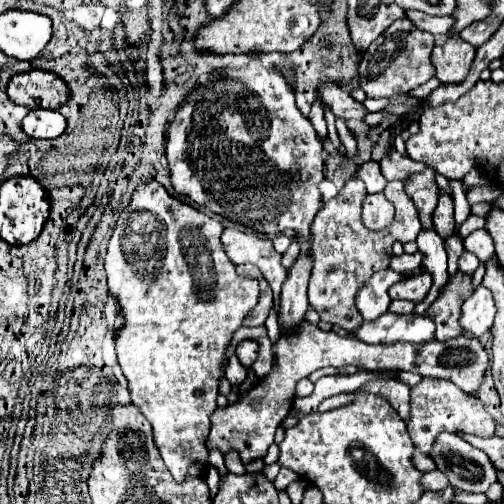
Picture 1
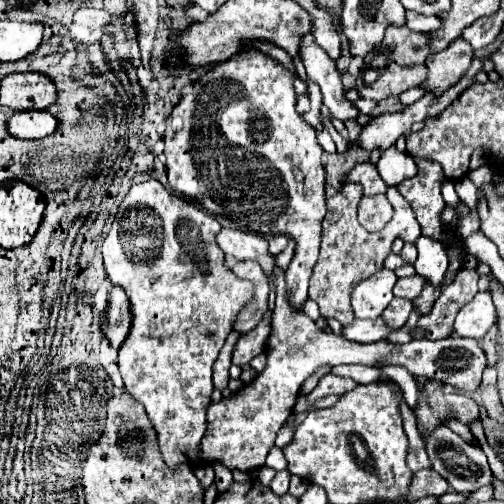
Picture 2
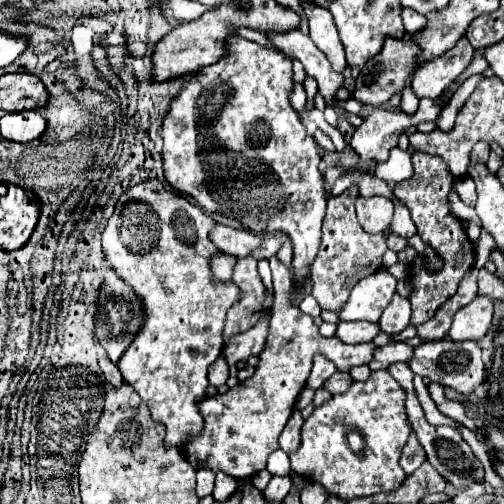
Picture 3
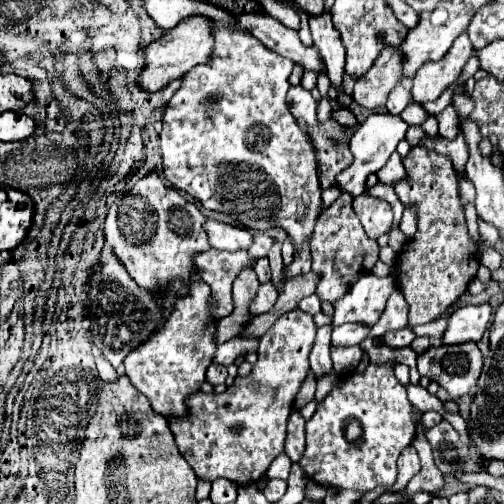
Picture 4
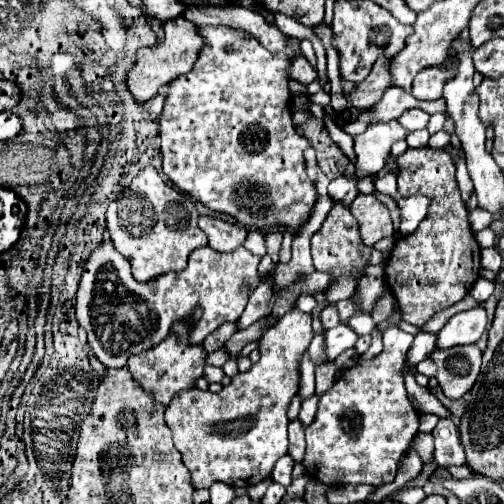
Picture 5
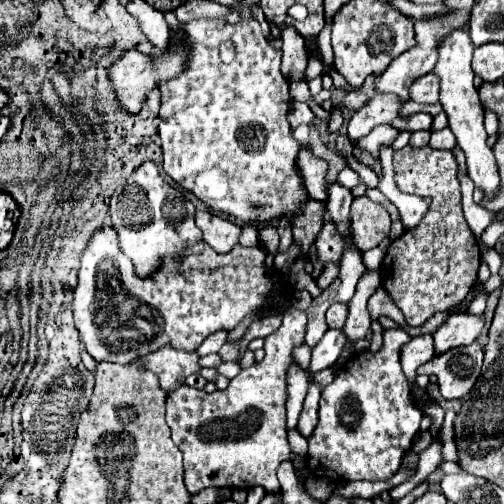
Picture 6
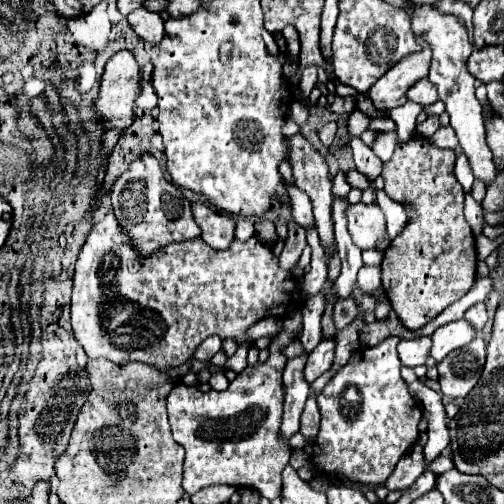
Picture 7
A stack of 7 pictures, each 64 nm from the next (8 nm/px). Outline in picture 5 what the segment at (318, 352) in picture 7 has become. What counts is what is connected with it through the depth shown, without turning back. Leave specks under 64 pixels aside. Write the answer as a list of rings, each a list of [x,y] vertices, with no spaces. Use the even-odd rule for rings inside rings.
[[[338,324],[336,328],[326,330],[324,334],[324,362],[334,362],[336,356],[340,356],[344,350],[352,348],[354,342],[358,340],[358,336],[352,332],[352,328],[348,328],[348,324]]]

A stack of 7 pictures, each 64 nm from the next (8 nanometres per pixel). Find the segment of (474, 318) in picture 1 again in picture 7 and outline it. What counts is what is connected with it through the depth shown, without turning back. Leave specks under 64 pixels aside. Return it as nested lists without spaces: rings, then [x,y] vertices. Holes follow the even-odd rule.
[[[458,320],[458,322],[450,322],[450,324],[446,324],[446,326],[440,326],[440,328],[432,334],[430,356],[432,356],[436,362],[442,362],[452,350],[462,348],[462,346],[468,344],[474,336],[476,336],[476,332],[472,330],[472,326],[468,326],[466,320]]]

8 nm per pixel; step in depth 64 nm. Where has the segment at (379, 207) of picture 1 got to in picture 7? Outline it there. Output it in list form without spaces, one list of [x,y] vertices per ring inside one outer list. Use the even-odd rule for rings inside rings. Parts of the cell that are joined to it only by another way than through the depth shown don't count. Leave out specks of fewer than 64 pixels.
[[[350,204],[346,208],[346,218],[352,242],[360,250],[374,248],[376,240],[386,232],[386,218],[376,204]]]

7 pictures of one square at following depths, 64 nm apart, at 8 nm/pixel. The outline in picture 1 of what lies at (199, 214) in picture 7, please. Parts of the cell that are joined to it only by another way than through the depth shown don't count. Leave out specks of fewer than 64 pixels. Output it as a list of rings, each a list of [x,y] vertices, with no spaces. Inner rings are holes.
[[[226,228],[220,236],[224,252],[232,260],[232,264],[254,264],[260,268],[264,278],[268,280],[274,296],[274,309],[279,311],[280,288],[286,278],[286,268],[280,264],[280,254],[274,250],[272,240],[254,236],[252,232],[242,232],[234,228]]]

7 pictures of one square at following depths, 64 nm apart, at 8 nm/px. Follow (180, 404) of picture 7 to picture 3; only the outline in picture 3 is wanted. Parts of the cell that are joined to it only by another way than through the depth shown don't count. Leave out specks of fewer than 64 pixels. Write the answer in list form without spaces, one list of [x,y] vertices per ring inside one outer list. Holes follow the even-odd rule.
[[[274,254],[270,258],[270,268],[272,268],[272,286],[274,286],[274,306],[272,306],[272,320],[270,320],[270,332],[266,336],[266,344],[264,350],[260,352],[260,362],[256,366],[256,372],[244,380],[238,382],[234,388],[230,388],[226,394],[216,394],[216,396],[206,396],[198,402],[200,406],[200,414],[204,418],[204,428],[198,436],[188,436],[184,442],[184,456],[186,460],[196,468],[208,468],[212,472],[224,472],[232,478],[252,478],[256,476],[260,470],[266,468],[266,460],[268,456],[278,448],[278,436],[282,434],[296,398],[300,394],[300,390],[306,386],[306,380],[310,376],[310,368],[312,368],[312,356],[316,352],[324,354],[328,360],[332,360],[336,364],[336,368],[340,372],[348,372],[352,366],[358,364],[368,364],[372,360],[372,352],[374,352],[374,344],[344,344],[336,338],[324,338],[318,332],[318,326],[312,322],[312,318],[304,312],[300,312],[300,308],[296,308],[294,304],[290,304],[290,288],[292,288],[292,270],[288,266],[284,266],[278,256]]]

